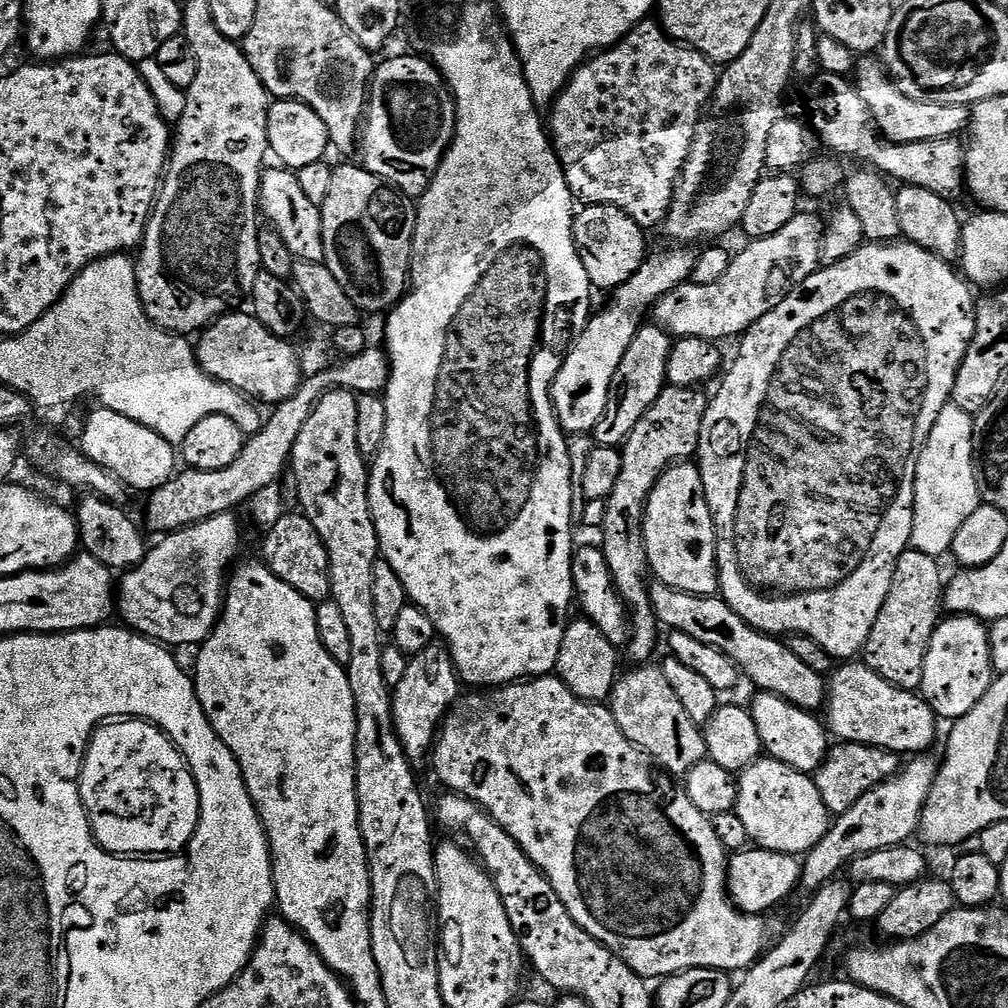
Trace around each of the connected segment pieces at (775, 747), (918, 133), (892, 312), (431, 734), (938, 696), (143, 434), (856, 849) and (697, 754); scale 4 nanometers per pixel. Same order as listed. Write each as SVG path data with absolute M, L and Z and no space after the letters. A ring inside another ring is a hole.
M757 691L755 695L756 697L750 704L750 711L754 718L754 726L758 726L763 751L771 759L788 764L799 772L809 774L819 772L830 751L829 729L821 721L820 725L815 720L817 717L813 713L794 706L788 700L782 699L781 696L775 696L772 692L761 691Z
M864 58L855 65L854 83L862 94L862 102L872 112L872 119L878 125L878 131L885 140L893 144L926 142L927 140L947 140L961 135L968 127L970 112L967 107L954 104L935 104L918 102L918 98L908 99L902 90L898 90L896 81L886 71L883 63L876 58Z
M868 242L850 258L821 267L778 306L774 306L770 314L766 314L743 333L739 341L740 353L737 354L732 369L723 373L724 381L721 382L716 397L713 395L708 401L704 429L700 435L698 467L706 502L712 511L712 521L716 524L719 595L747 624L754 626L759 632L809 636L834 658L852 658L855 657L852 656L855 652L856 655L863 653L864 643L870 638L870 630L874 630L878 610L882 610L882 602L886 602L886 594L890 594L898 558L909 551L912 542L916 460L926 446L926 438L930 438L930 430L934 430L934 422L938 422L938 414L942 414L942 410L952 399L956 375L974 338L976 304L972 300L973 289L966 283L965 277L952 268L955 267L949 261L922 250L916 244ZM904 476L908 476L908 496L902 490ZM898 494L900 504L904 500L904 510L892 510L890 546L894 546L894 554L884 552L884 558L868 560L880 528ZM738 572L748 572L748 582L742 582Z
M443 643L431 644L426 650L422 650L417 656L409 659L406 678L402 678L402 682L398 682L398 686L392 692L392 717L396 723L396 733L409 760L419 762L424 755L425 759L433 751L438 739L438 729L443 725L445 716L448 715L461 692L462 681L456 674L452 655L449 654Z
M963 614L949 615L936 625L926 650L918 692L941 721L955 722L970 714L992 684L994 673L988 630L985 621Z
M103 406L97 407L97 412L92 412L82 424L82 431L79 433L79 447L85 456L89 456L96 464L101 464L106 471L112 473L121 485L132 488L141 488L144 494L151 493L152 489L160 488L163 484L168 483L177 471L178 452L173 444L166 442L166 438L162 438L158 434L154 434L154 430L150 430L146 426L142 426L138 422L134 422L130 418L126 418L122 414L118 414L114 410Z
M920 754L909 760L912 761L909 764L907 761L891 780L884 781L862 798L858 798L858 802L854 802L854 806L850 806L846 814L831 821L822 842L803 857L802 884L805 889L823 888L828 881L837 879L857 856L862 856L865 852L908 844L911 836L917 835L920 815L936 776L940 773L940 764L932 754Z
M636 666L631 669L633 672L628 672L625 676L623 673L617 679L616 687L612 689L610 707L622 734L626 734L626 738L631 744L636 745L641 752L647 752L649 757L657 765L660 763L666 771L684 778L687 777L692 768L704 762L708 756L705 733L702 731L701 725L694 723L690 714L686 714L686 706L682 706L682 702L678 702L674 690L670 687L670 682L666 682L663 667L652 667Z

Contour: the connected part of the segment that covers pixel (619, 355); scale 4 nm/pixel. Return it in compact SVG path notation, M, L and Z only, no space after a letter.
M672 246L669 252L664 252L655 259L649 258L634 274L634 278L627 280L622 287L615 289L612 305L605 312L597 311L589 319L587 328L577 336L576 340L570 345L568 355L564 357L562 366L558 370L556 380L552 383L552 405L556 407L556 416L560 419L560 427L565 433L588 432L591 433L598 422L604 417L606 402L610 394L610 386L614 382L614 374L618 370L618 365L630 350L630 342L634 342L636 332L645 323L644 307L655 305L657 300L661 300L666 294L673 292L679 284L686 284L691 281L692 271L698 259L697 253L688 246Z

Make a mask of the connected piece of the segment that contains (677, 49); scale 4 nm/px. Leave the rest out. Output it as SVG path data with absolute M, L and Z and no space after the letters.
M655 19L644 20L630 34L626 34L613 48L607 51L595 53L591 58L584 61L572 77L568 79L568 85L560 91L551 105L552 124L550 120L550 139L553 148L556 150L556 157L564 167L564 177L572 188L573 197L579 198L584 204L609 204L618 206L630 214L636 222L646 230L652 227L663 225L664 219L672 205L672 199L676 193L676 185L680 182L680 175L686 166L692 153L692 143L696 137L696 127L700 125L702 113L712 102L712 96L716 92L716 81L718 79L717 65L707 60L701 52L689 48L687 44L678 44L671 36L667 35Z

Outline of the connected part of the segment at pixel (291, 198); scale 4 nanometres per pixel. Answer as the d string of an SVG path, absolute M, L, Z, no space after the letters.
M283 166L269 167L260 178L260 206L259 211L263 219L286 242L290 254L297 260L306 262L324 262L324 243L322 242L322 218L320 205L310 202L302 186L298 186L296 172Z

